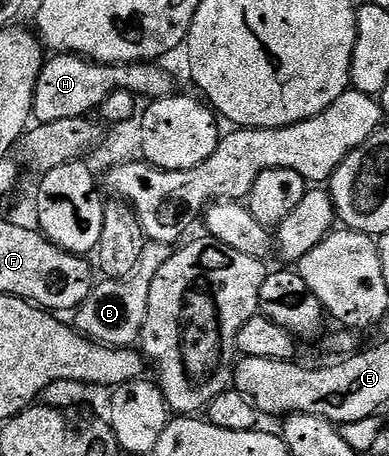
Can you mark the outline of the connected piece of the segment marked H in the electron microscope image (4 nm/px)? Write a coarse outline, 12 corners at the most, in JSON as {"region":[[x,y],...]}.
{"region":[[55,53],[37,77],[39,123],[90,116],[117,89],[176,90],[154,62],[116,65]]}

